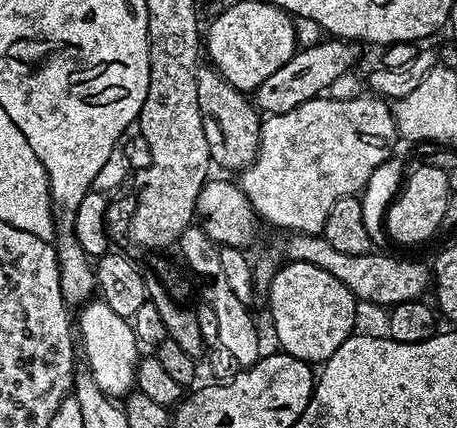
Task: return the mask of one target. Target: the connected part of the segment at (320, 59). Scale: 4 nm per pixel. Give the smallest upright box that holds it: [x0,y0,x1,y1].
[253,38,362,115]

